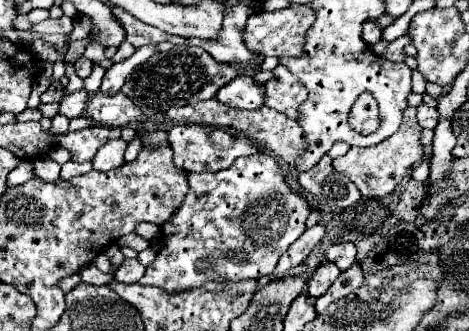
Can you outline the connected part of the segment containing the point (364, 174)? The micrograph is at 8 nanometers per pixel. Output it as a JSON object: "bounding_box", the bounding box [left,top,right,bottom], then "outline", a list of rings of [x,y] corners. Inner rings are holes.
{"bounding_box":[334,106,424,198],"outline":[[[408,106],[404,110],[404,118],[400,124],[400,130],[386,138],[384,142],[370,146],[370,148],[350,148],[348,154],[334,160],[334,168],[342,174],[346,174],[362,192],[364,198],[382,198],[388,196],[396,184],[408,174],[408,170],[424,160],[424,148],[420,144],[420,124],[416,120],[416,108]]]}

